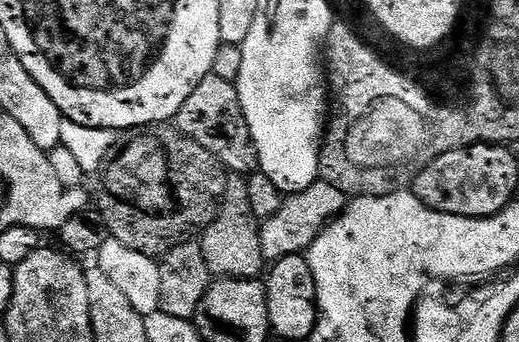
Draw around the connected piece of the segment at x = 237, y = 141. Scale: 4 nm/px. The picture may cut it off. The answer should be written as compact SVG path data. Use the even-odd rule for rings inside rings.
M213 75L200 79L196 91L192 91L188 99L184 99L184 107L180 107L176 118L176 127L188 139L212 151L223 169L230 173L249 175L258 169L258 152L250 134L248 119L244 119L235 82Z

